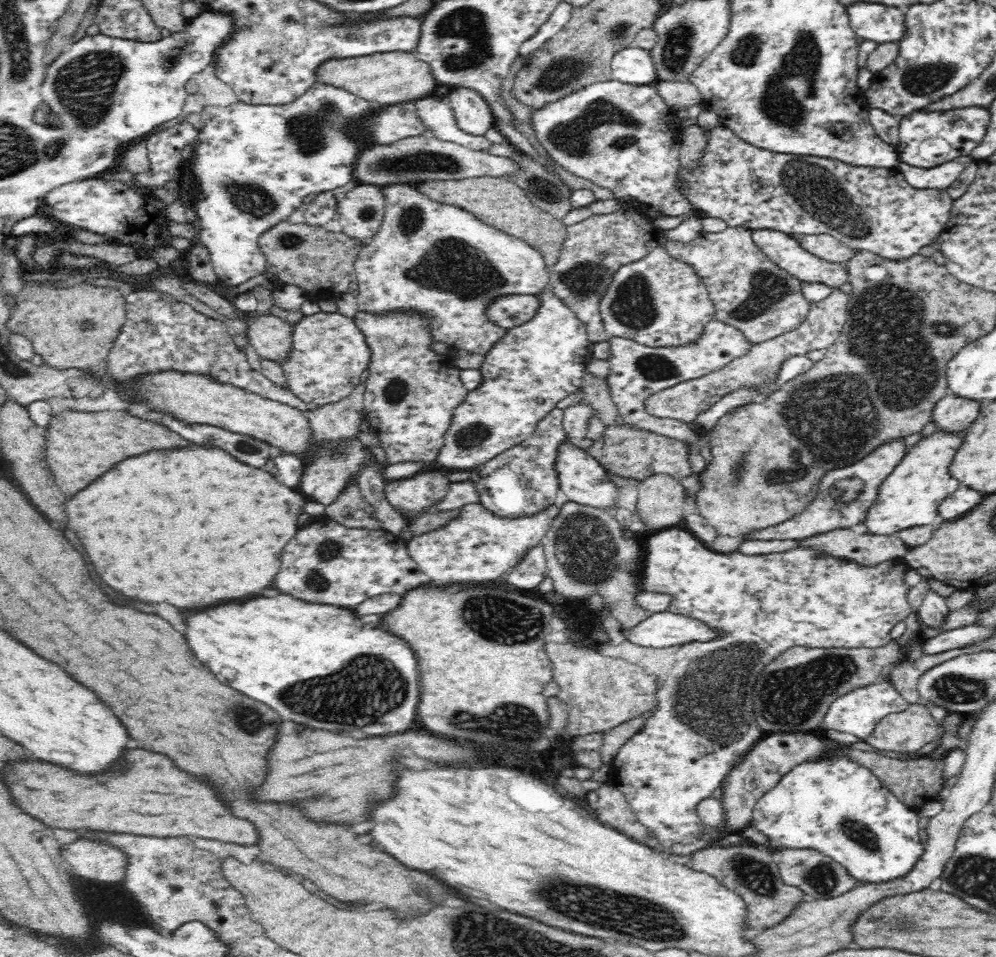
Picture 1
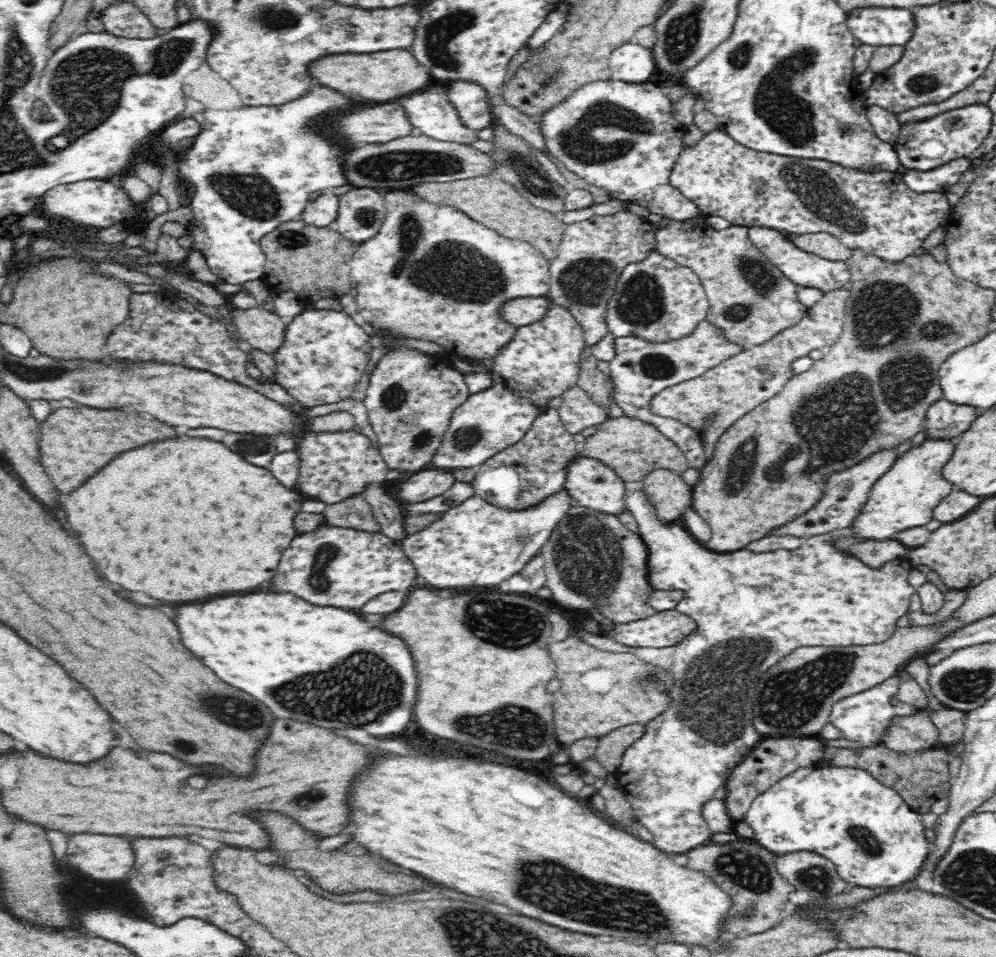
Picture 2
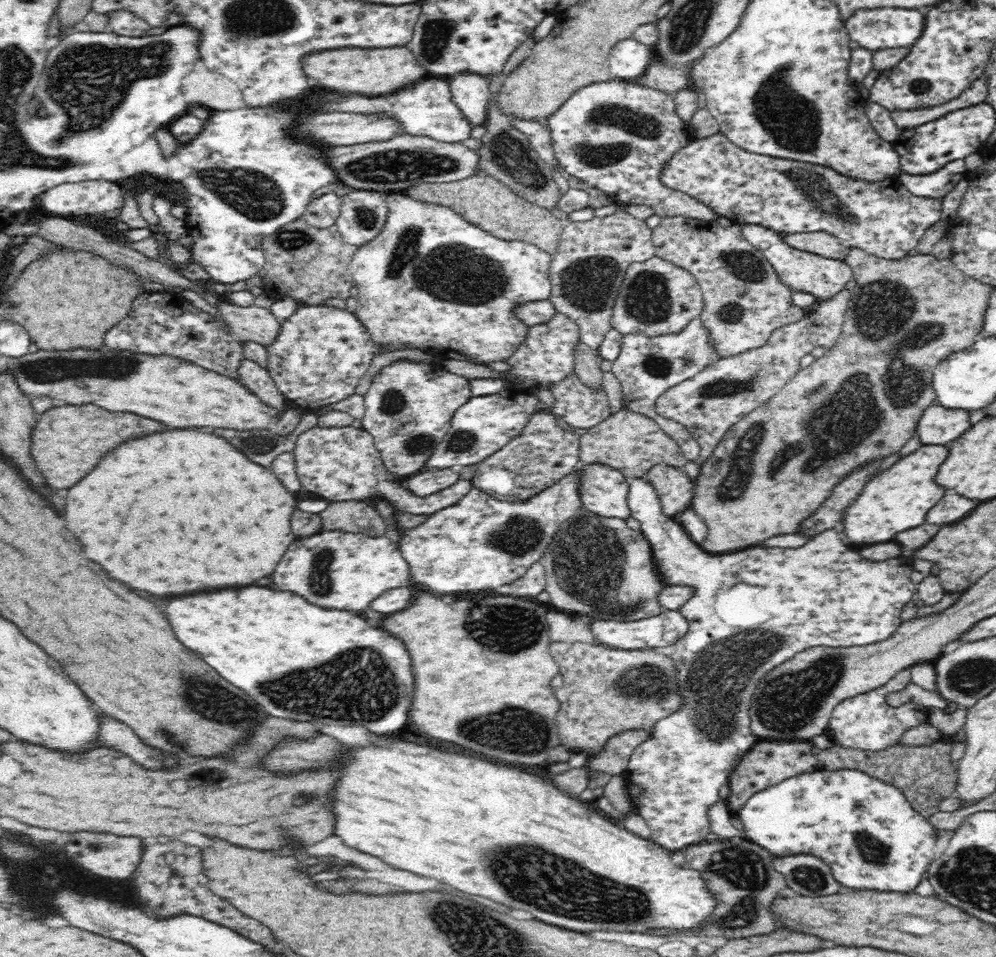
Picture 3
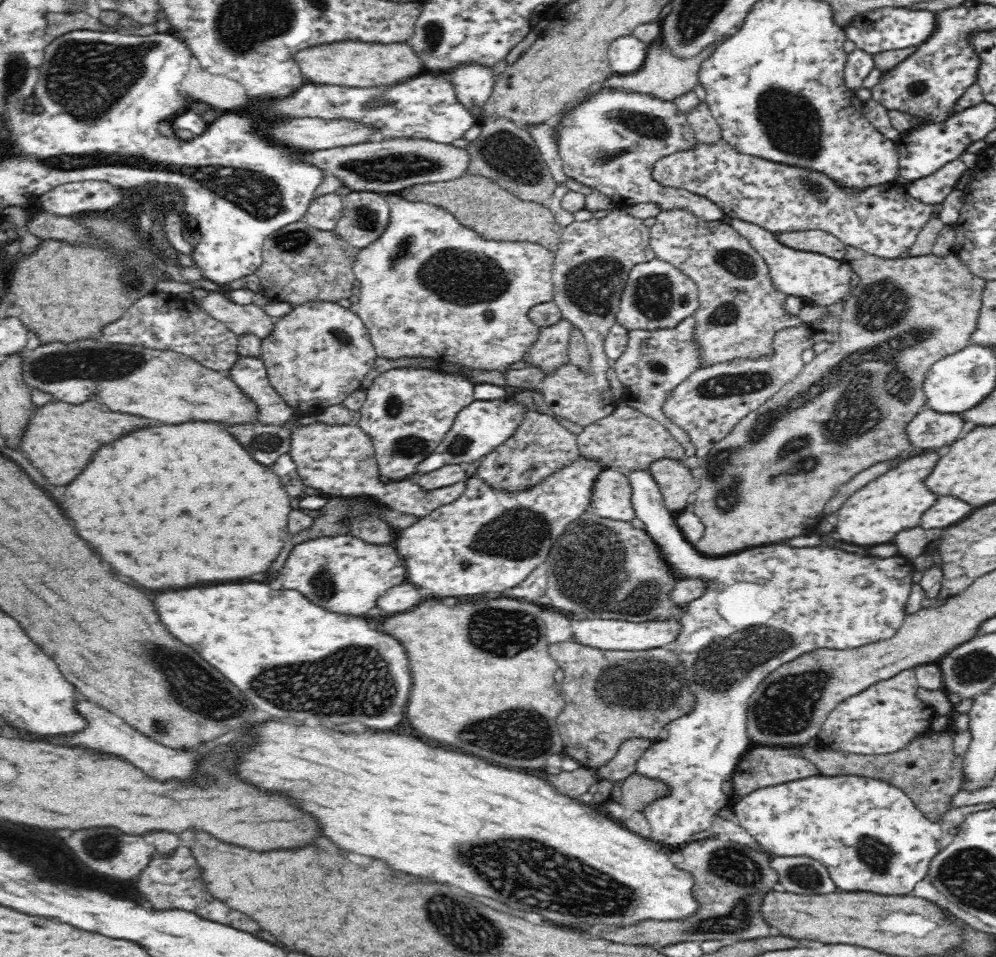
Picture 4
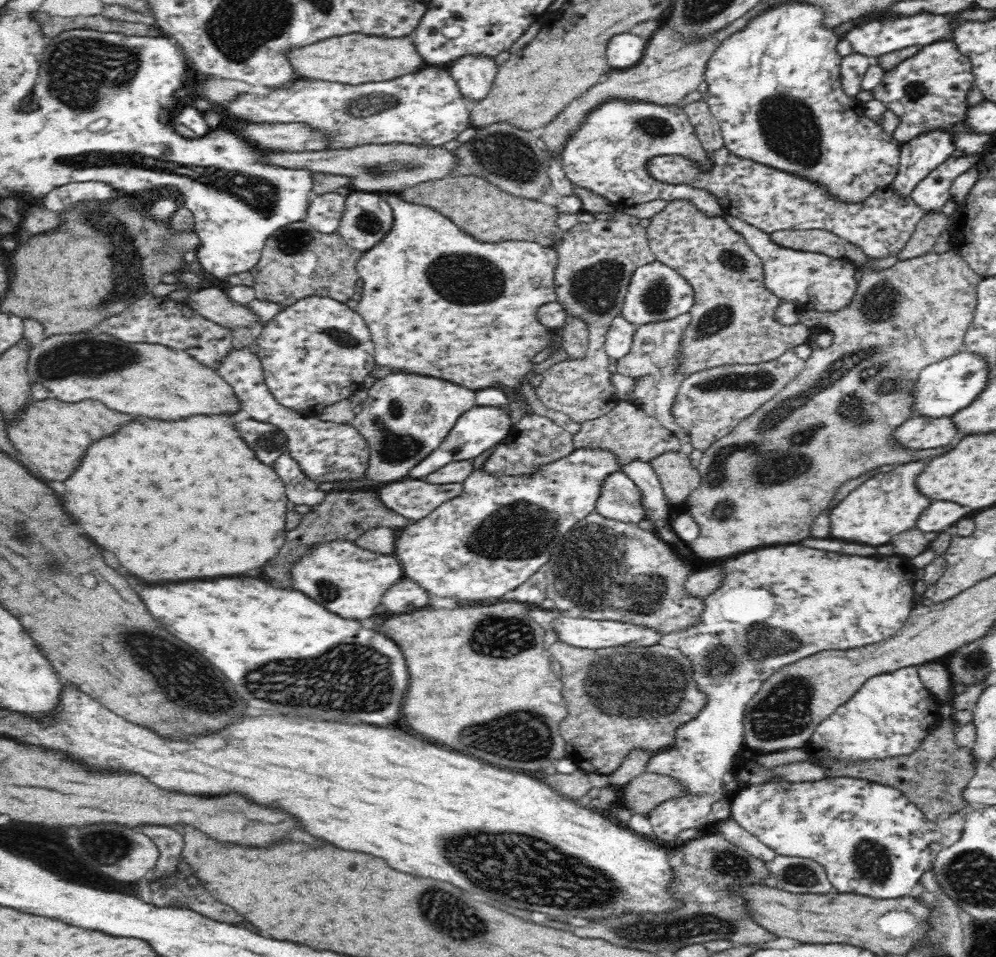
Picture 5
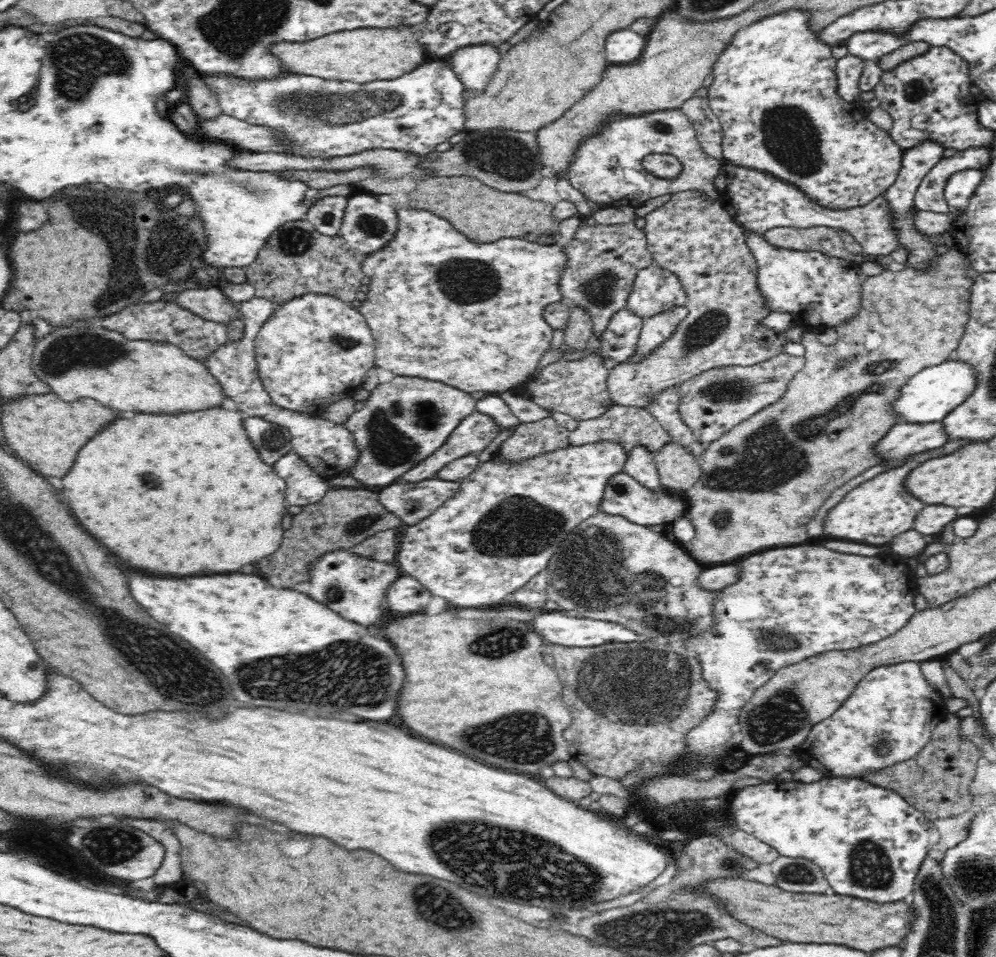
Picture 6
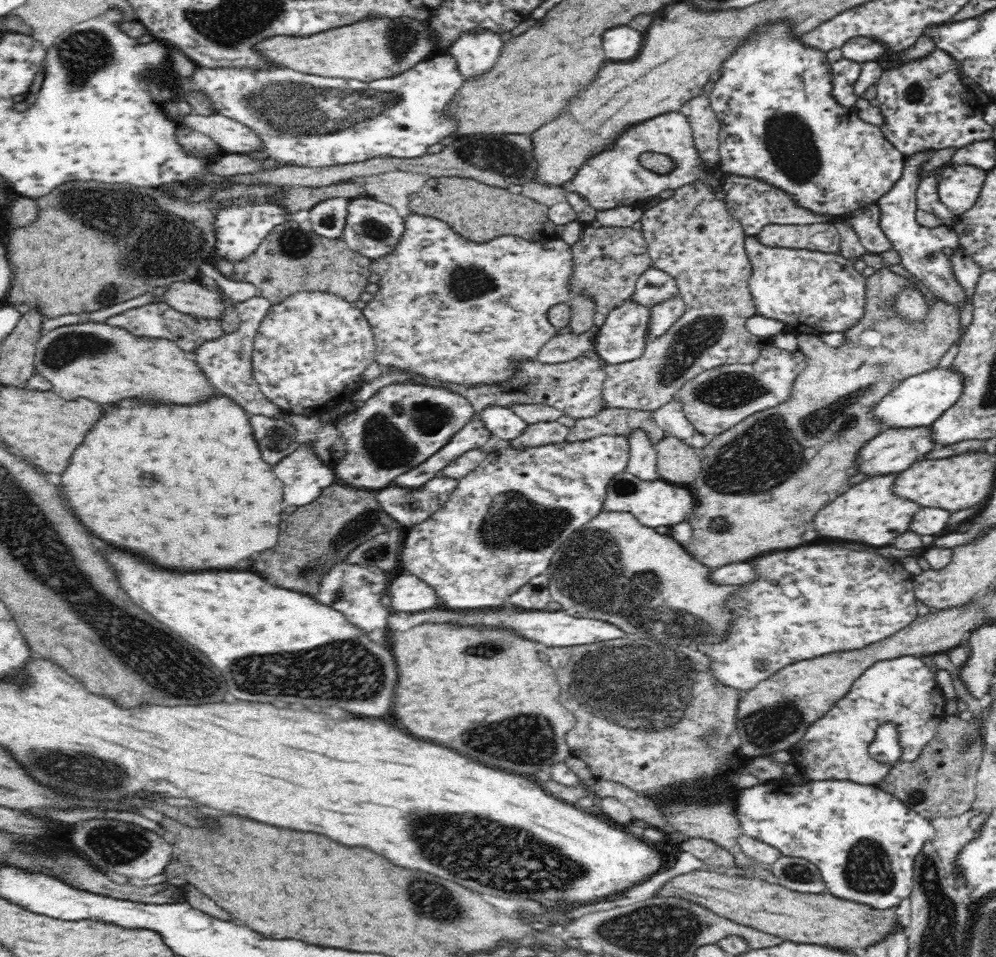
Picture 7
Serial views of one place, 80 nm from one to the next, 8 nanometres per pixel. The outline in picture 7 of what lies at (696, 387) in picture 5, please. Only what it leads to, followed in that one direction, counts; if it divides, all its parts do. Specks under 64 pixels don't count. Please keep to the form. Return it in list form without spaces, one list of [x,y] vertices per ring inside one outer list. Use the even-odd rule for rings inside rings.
[[[770,346],[761,352],[756,362],[720,365],[701,372],[677,390],[675,396],[681,402],[682,412],[692,423],[694,432],[710,440],[752,414],[784,402],[805,364],[800,351],[787,352]]]

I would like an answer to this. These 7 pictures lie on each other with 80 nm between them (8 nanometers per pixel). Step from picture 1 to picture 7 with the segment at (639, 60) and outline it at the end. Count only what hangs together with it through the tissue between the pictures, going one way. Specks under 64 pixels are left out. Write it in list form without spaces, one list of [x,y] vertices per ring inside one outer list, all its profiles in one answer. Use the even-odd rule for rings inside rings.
[[[629,25],[606,30],[602,38],[606,58],[618,62],[633,59],[640,52],[642,45],[642,34]]]

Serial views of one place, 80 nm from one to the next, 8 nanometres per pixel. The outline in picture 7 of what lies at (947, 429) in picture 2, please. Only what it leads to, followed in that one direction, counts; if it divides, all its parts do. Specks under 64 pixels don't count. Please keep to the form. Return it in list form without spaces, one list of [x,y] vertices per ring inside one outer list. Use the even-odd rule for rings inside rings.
[[[933,425],[904,428],[898,426],[882,430],[882,432],[869,440],[859,452],[860,473],[870,477],[884,474],[902,473],[906,471],[915,460],[920,459],[930,450],[934,450],[936,441],[933,439]]]

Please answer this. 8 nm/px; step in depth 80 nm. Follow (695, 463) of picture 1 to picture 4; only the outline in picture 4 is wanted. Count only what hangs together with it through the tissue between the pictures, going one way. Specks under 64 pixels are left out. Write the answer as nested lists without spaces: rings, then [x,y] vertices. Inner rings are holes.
[[[685,318],[676,328],[668,330],[634,330],[628,332],[626,350],[615,360],[613,368],[623,386],[623,403],[630,408],[646,413],[657,420],[678,441],[685,450],[685,456],[695,456],[696,447],[689,434],[674,424],[664,413],[662,404],[681,382],[684,382],[695,370],[702,367],[701,346],[696,337],[696,319]]]

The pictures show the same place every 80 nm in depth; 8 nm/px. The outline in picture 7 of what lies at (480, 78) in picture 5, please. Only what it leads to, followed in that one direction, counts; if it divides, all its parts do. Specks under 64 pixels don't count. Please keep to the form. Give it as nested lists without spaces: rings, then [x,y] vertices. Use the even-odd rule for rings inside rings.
[[[490,31],[462,33],[448,48],[448,54],[456,59],[462,77],[477,79],[488,72],[498,60],[503,47],[500,35]]]

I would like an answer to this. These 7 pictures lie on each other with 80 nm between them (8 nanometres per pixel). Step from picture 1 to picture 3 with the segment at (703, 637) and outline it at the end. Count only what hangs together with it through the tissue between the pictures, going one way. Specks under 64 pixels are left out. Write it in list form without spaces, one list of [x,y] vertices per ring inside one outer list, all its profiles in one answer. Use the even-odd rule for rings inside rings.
[[[665,610],[663,613],[654,615],[650,618],[628,622],[592,620],[589,626],[592,634],[601,644],[613,646],[613,648],[627,650],[629,652],[670,646],[671,644],[676,644],[678,640],[689,632],[689,622],[679,610]]]

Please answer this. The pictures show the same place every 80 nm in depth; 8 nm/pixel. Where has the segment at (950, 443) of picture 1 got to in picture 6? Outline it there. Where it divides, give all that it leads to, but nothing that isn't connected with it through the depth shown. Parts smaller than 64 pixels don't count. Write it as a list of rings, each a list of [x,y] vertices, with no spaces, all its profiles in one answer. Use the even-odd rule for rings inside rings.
[[[902,464],[854,487],[838,506],[828,512],[824,520],[826,534],[840,540],[882,546],[888,544],[894,536],[910,530],[918,512],[926,506],[924,502],[918,502],[918,498],[910,496],[910,492],[906,492],[905,480],[916,467],[917,464]]]

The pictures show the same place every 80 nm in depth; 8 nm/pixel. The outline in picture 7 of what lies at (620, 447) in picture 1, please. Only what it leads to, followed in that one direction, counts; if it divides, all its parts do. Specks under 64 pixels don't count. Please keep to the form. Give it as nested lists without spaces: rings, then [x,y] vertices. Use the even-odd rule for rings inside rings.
[[[607,408],[602,410],[601,413],[594,415],[590,418],[579,418],[575,422],[575,426],[569,429],[567,434],[566,441],[568,442],[578,442],[590,440],[591,438],[600,436],[600,435],[614,435],[614,436],[623,436],[628,439],[631,437],[631,434],[636,429],[642,429],[648,435],[648,439],[652,441],[652,444],[656,444],[663,440],[666,436],[665,430],[662,430],[662,427],[658,426],[658,423],[655,421],[655,418],[652,416],[651,411],[646,410],[634,410],[634,409],[625,409],[625,408]]]

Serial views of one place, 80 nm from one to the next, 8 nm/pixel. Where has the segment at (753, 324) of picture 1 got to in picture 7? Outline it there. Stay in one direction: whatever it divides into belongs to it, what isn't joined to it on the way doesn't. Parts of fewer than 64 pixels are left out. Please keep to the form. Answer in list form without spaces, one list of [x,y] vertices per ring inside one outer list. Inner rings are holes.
[[[702,181],[681,186],[672,192],[672,196],[643,212],[640,223],[652,268],[662,270],[674,278],[686,310],[666,335],[645,346],[640,358],[622,364],[604,365],[607,374],[606,382],[603,382],[606,409],[653,411],[670,402],[677,390],[701,372],[720,365],[756,362],[766,347],[773,346],[772,337],[756,336],[746,329],[747,320],[758,315],[754,297],[749,289],[749,280],[754,270],[745,249],[747,234],[736,216],[729,212],[724,199],[715,193],[714,188]]]

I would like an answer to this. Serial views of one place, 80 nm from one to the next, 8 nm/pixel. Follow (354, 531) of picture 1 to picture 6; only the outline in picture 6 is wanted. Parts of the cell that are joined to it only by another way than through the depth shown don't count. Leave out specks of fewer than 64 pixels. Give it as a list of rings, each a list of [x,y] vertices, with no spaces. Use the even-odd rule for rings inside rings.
[[[351,548],[330,550],[318,556],[306,569],[310,598],[330,606],[330,610],[338,612],[346,620],[358,622],[362,626],[376,624],[380,618],[386,618],[386,612],[380,610],[380,604],[384,604],[389,586],[402,574],[393,562],[366,558],[352,552]]]

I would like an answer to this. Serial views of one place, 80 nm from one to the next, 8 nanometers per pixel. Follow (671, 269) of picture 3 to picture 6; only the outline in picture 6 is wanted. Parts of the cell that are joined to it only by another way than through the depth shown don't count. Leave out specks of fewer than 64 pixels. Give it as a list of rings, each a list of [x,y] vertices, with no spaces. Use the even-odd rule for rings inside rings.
[[[652,264],[636,274],[625,308],[645,321],[664,311],[686,306],[686,289],[678,276]]]

